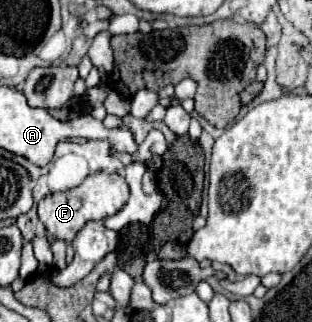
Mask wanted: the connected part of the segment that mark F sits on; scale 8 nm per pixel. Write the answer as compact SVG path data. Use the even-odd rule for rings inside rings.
M91 173L85 177L85 181L79 187L43 197L37 205L37 213L39 213L39 221L45 225L47 233L53 239L73 241L77 231L87 221L103 221L105 217L115 215L127 203L127 199L129 199L129 187L125 177L117 173Z

